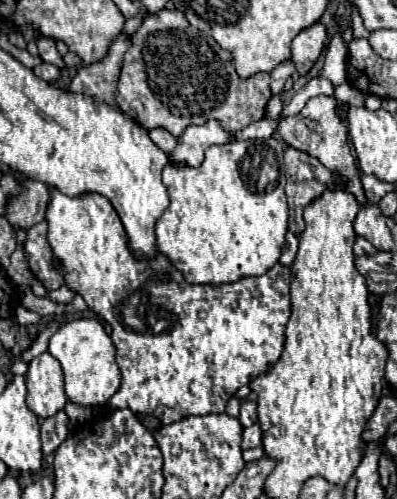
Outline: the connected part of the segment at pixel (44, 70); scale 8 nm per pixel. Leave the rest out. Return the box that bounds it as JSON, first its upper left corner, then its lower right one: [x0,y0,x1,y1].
[32,62,60,82]

